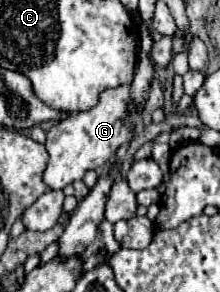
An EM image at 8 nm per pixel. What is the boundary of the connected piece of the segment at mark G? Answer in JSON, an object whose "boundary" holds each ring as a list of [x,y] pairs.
{"boundary":[[[129,85],[123,87],[109,87],[107,91],[103,91],[99,95],[99,103],[95,107],[91,107],[89,111],[81,111],[81,113],[71,113],[65,119],[57,121],[49,131],[47,131],[47,141],[45,147],[49,151],[49,163],[43,175],[43,181],[51,187],[51,189],[63,189],[65,185],[83,179],[83,175],[89,169],[97,169],[99,165],[109,163],[111,159],[115,159],[117,151],[121,147],[127,147],[131,143],[131,139],[135,137],[135,133],[143,127],[143,105],[137,105],[133,111],[129,109],[131,105],[131,95],[129,95]]]}

